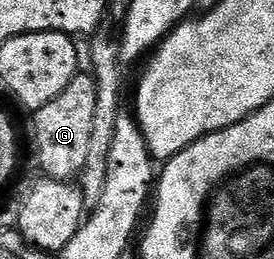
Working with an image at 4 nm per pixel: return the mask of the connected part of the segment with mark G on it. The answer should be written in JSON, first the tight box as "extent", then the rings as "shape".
{"extent":[32,72,97,180],"shape":[[[79,72],[71,84],[67,84],[67,88],[63,88],[63,92],[51,100],[51,104],[43,104],[43,108],[32,115],[33,142],[37,145],[37,162],[41,165],[42,175],[62,180],[73,180],[80,175],[83,164],[87,164],[97,95],[92,73]]]}

